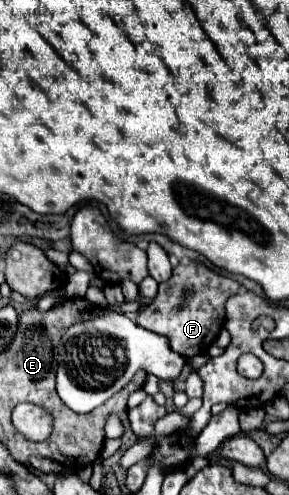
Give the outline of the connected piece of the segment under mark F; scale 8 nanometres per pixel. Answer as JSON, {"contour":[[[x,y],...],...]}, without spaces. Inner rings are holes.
{"contour":[[[190,261],[188,265],[174,267],[172,277],[166,283],[160,283],[158,295],[138,313],[136,323],[152,333],[168,337],[170,347],[182,357],[194,357],[204,353],[206,347],[218,337],[224,325],[224,303],[230,295],[236,295],[238,289],[238,281],[218,275],[202,263]],[[182,301],[186,307],[180,307]]]}

